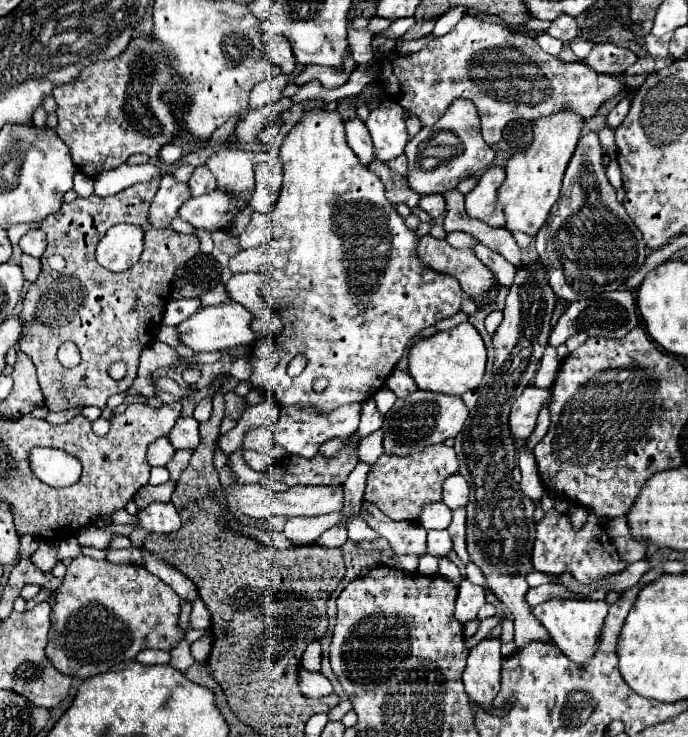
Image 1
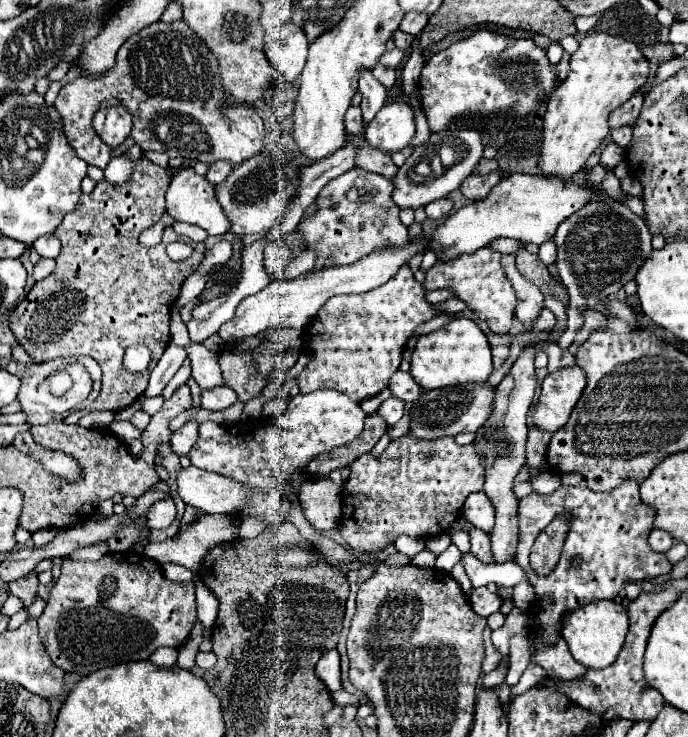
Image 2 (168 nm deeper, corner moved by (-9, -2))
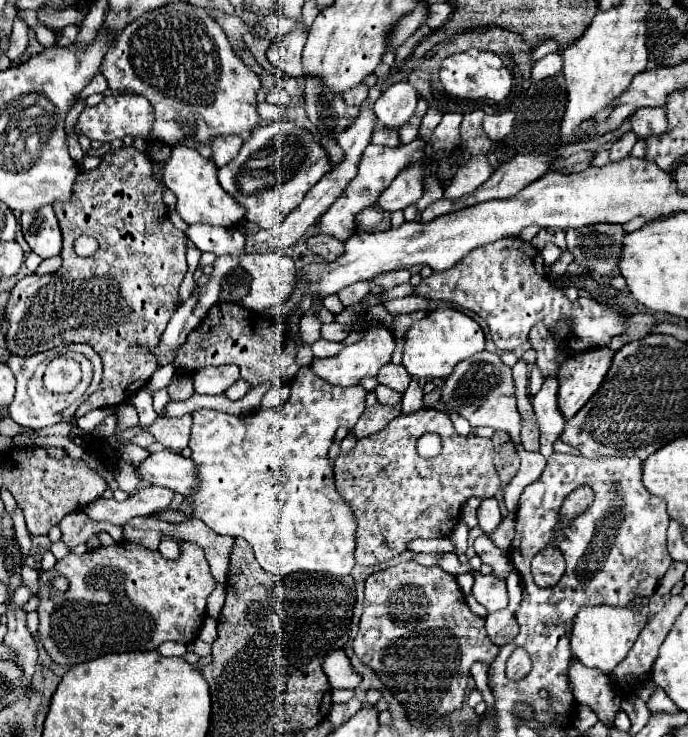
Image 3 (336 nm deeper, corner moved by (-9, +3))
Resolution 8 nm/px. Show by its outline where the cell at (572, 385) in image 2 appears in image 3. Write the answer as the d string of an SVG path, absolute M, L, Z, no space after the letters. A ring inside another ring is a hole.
M588 349L582 353L572 355L558 371L558 409L562 413L564 419L574 417L586 403L586 399L590 399L590 395L594 395L594 391L600 387L608 365L610 365L610 355L614 355L610 349Z

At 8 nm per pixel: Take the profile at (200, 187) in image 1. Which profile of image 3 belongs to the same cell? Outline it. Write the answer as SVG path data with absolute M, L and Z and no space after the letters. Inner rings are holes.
M222 135L222 137L216 137L212 143L212 161L216 167L224 167L228 165L240 151L242 147L242 137L238 135Z

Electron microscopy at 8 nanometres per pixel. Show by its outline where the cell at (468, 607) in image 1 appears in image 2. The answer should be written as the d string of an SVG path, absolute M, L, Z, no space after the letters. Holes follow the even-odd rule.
M486 586L482 588L476 588L472 592L472 610L478 614L478 616L484 616L488 618L490 614L498 612L502 606L502 598L494 592L490 592Z

